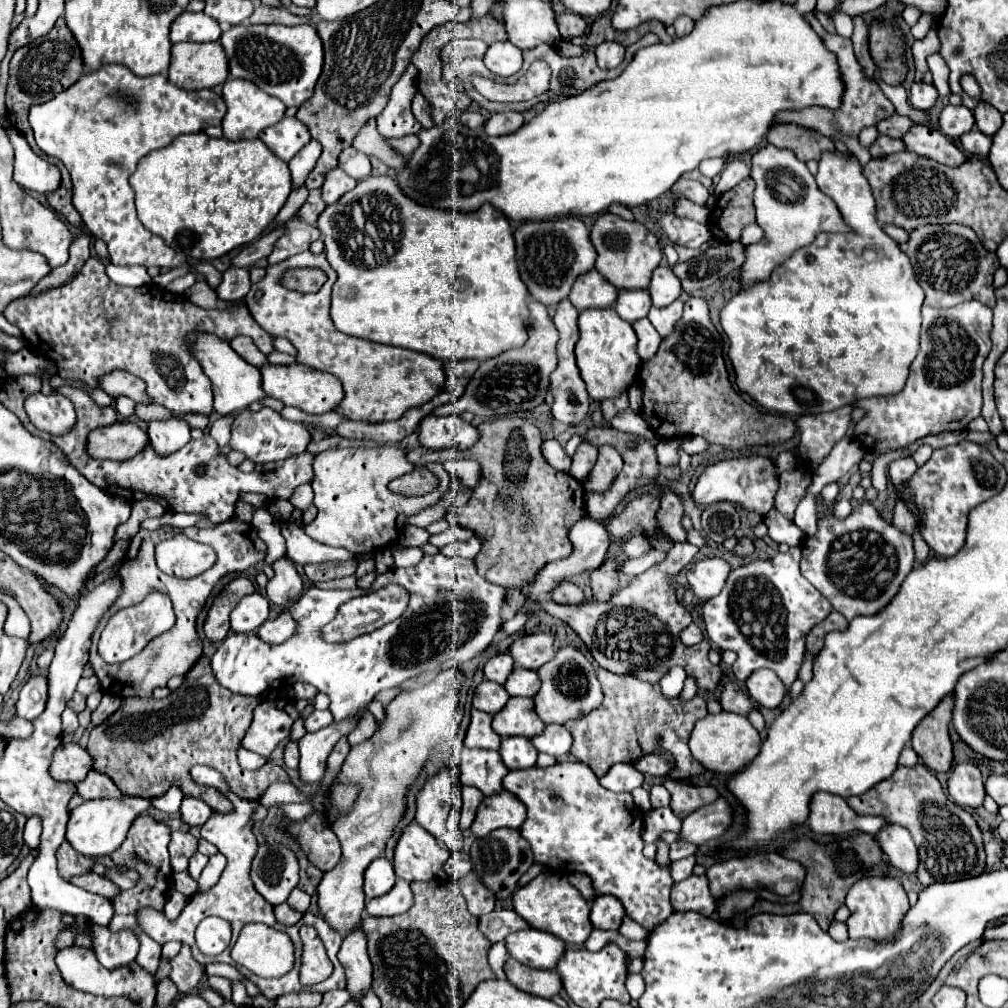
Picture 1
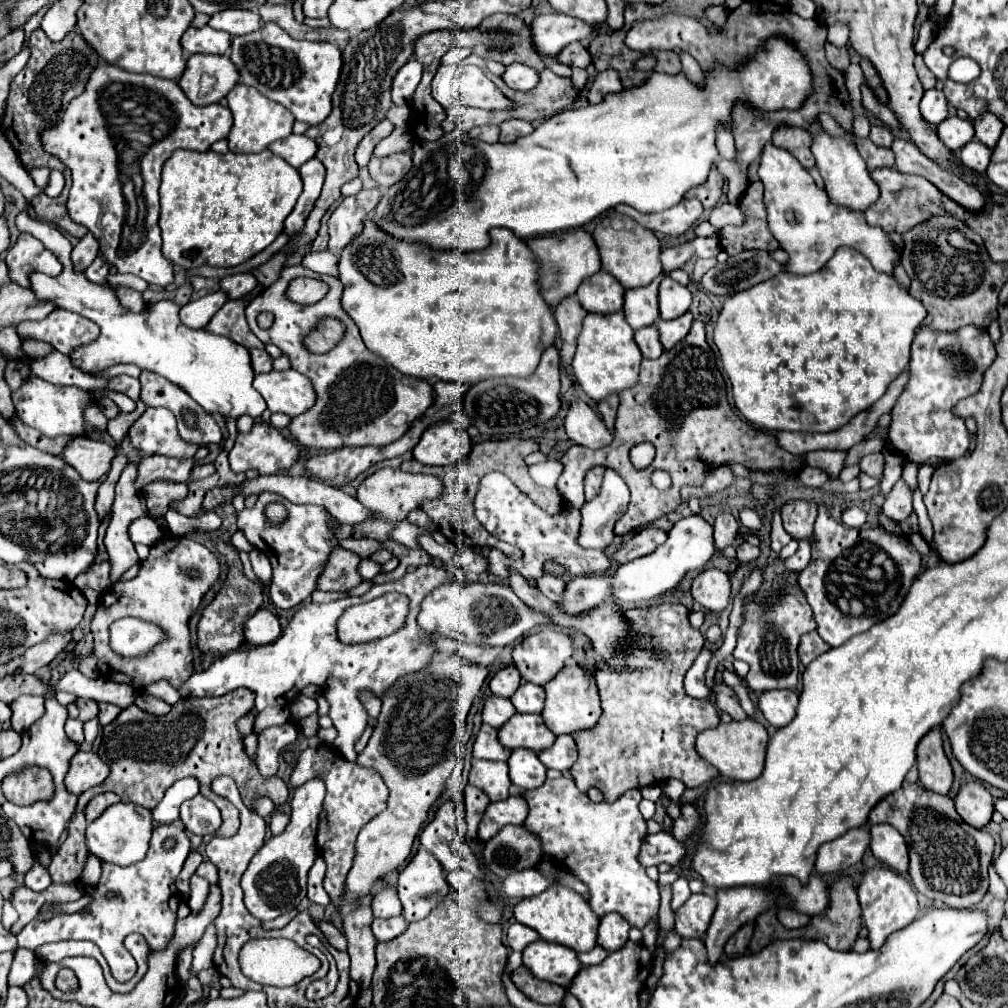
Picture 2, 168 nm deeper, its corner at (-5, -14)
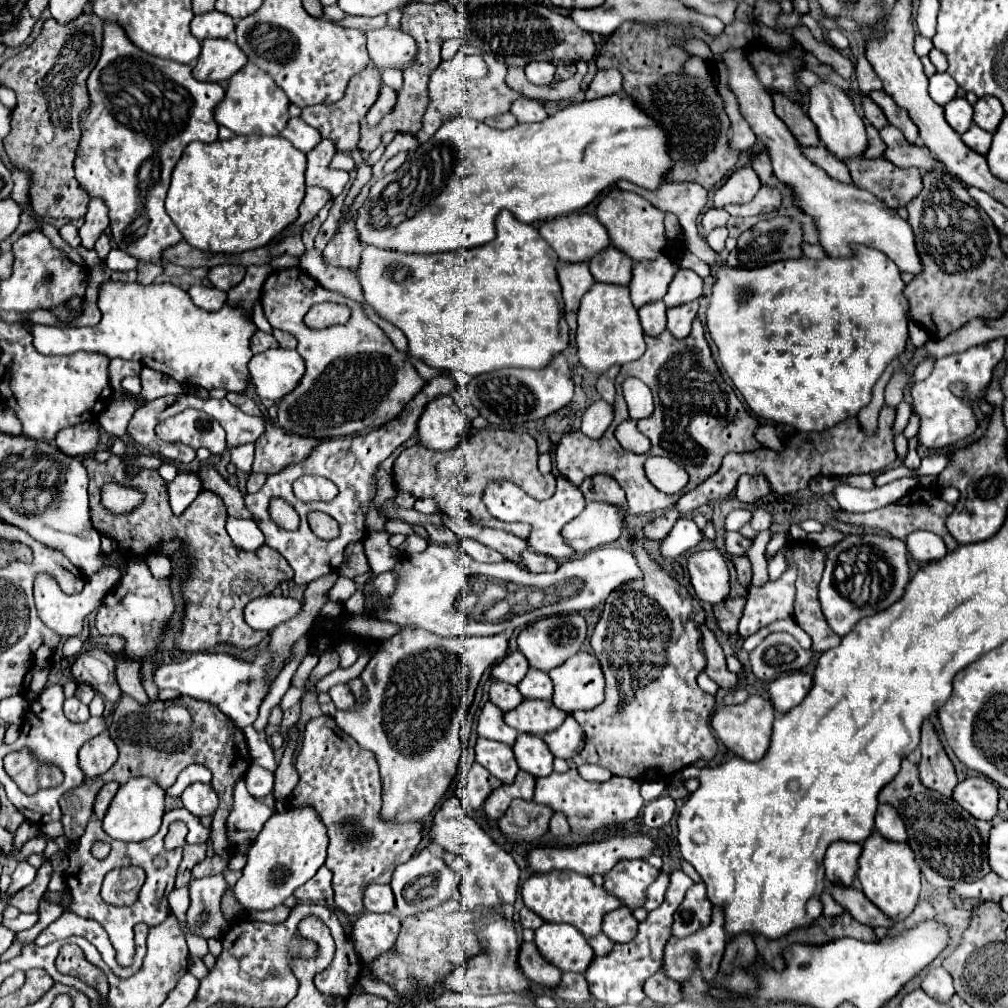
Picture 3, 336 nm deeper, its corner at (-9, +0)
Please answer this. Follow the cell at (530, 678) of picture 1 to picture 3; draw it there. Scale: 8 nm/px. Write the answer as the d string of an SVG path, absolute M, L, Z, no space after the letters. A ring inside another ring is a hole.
M530 668L524 680L518 684L518 690L524 698L538 698L538 700L550 700L552 698L552 680L546 672Z

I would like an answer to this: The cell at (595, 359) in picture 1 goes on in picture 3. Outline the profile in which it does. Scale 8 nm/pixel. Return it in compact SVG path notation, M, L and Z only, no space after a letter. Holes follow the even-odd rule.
M594 282L594 286L582 296L578 308L578 358L596 374L606 372L614 364L626 364L638 360L644 354L644 332L638 320L638 312L628 296L628 286L614 286L606 282Z

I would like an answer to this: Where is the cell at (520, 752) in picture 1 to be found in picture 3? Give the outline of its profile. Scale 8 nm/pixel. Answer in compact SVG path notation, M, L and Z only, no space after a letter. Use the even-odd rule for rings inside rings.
M520 734L514 744L516 762L522 770L534 774L536 778L548 776L552 772L552 752L546 742L536 734Z

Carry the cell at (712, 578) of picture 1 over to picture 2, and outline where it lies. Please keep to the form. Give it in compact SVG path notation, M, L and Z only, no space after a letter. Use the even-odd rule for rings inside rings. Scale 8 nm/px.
M718 568L704 570L692 582L692 596L706 610L720 612L730 602L730 576Z

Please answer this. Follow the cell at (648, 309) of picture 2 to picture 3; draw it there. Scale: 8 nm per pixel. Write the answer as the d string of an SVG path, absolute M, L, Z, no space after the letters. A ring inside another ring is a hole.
M658 256L654 262L636 262L630 282L630 298L636 308L662 300L670 280L678 270L676 260L670 256Z

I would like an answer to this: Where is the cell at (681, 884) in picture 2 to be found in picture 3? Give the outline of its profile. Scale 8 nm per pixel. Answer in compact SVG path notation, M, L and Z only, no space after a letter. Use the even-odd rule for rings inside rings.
M676 870L670 874L670 884L666 890L666 898L662 902L660 908L648 912L646 920L640 924L638 934L632 942L628 944L614 944L612 952L602 956L602 958L594 958L592 964L586 970L586 980L590 984L590 992L592 996L602 1002L604 1006L620 1006L620 1004L642 1004L644 1002L644 980L650 978L652 974L658 972L658 968L662 966L662 954L664 954L664 946L668 942L668 938L672 936L672 914L676 912L676 908L680 906L680 902L684 900L686 890L692 886L694 882L682 872Z

